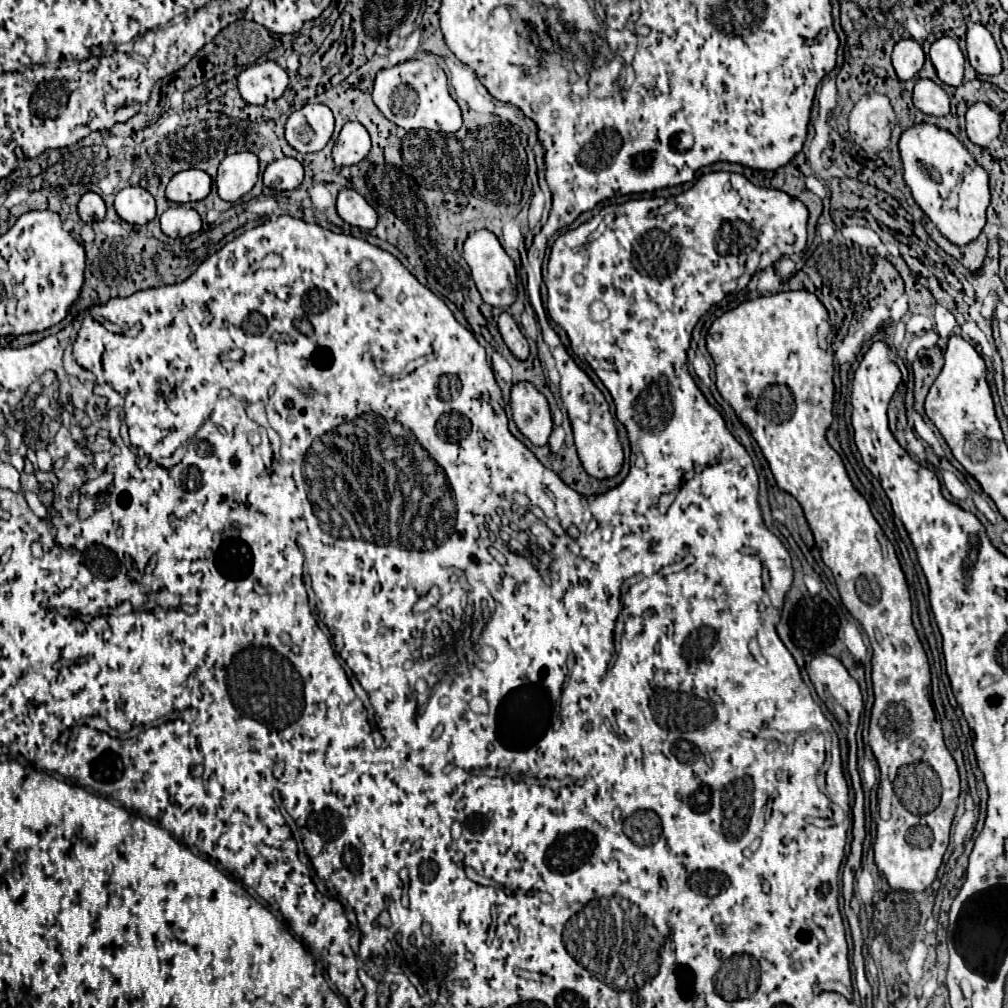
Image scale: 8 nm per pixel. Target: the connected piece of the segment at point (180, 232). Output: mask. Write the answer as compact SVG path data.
M173 206L161 214L161 230L169 238L185 238L201 230L201 216L189 206Z

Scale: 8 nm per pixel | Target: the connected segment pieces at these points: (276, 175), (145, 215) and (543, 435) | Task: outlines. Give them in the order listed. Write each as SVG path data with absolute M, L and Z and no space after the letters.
M295 158L275 160L265 168L263 182L273 190L295 190L303 182L303 166Z
M129 186L115 196L115 210L121 220L143 226L155 218L155 200L145 188Z
M529 382L513 384L511 410L521 434L527 436L535 446L545 446L553 426L545 396Z

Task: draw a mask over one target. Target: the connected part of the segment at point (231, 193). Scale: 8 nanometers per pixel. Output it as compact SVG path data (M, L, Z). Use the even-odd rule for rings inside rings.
M237 152L227 156L219 164L219 172L215 180L219 196L227 202L239 200L247 192L251 192L251 188L257 182L257 174L259 174L259 160L255 154Z

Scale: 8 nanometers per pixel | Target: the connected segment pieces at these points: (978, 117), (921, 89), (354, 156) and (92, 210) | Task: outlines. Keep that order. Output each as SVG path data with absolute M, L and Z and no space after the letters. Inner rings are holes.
M973 104L967 110L967 136L973 144L989 148L991 142L999 136L999 114L987 104Z
M917 80L913 90L913 104L917 110L933 116L947 116L949 114L949 96L945 90L935 84L933 80Z
M347 122L335 140L333 162L337 168L359 164L371 150L369 132L359 122Z
M95 192L83 194L79 200L79 216L87 224L103 220L105 218L105 202L101 200L101 196Z

